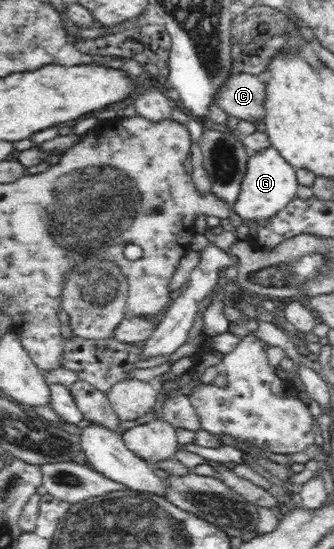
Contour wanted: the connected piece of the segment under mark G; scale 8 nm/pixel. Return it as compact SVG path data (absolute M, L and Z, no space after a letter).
M272 146L265 148L257 153L251 154L247 161L247 170L241 182L241 190L239 190L239 198L232 206L232 211L241 217L241 226L239 234L244 236L248 233L249 222L259 223L265 218L271 218L283 210L289 202L293 201L297 196L299 182L296 177L296 169L287 162L278 150Z

